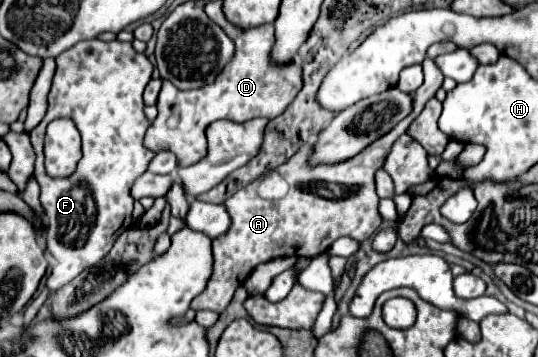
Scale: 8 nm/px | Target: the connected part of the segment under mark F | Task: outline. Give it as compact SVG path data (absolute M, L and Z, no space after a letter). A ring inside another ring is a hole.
M92 40L92 42L80 42L80 46L72 46L72 50L66 50L56 58L56 72L52 78L52 88L48 94L48 112L42 118L42 122L30 132L30 140L36 152L36 166L34 166L34 176L40 184L40 202L44 208L44 216L48 220L48 246L46 250L54 256L56 264L46 280L46 286L50 292L60 290L66 286L70 280L74 280L82 270L94 266L100 262L110 248L114 246L116 238L132 226L132 206L134 198L130 194L130 188L134 182L140 178L140 174L146 172L148 162L154 158L150 150L142 146L142 138L150 122L144 116L144 102L142 102L142 92L146 84L150 82L154 72L152 62L148 56L138 54L132 44L128 42L102 42L102 40ZM56 118L70 118L74 120L76 128L82 134L82 160L78 162L76 172L70 178L50 178L44 172L44 136L46 136L46 126L56 120Z

